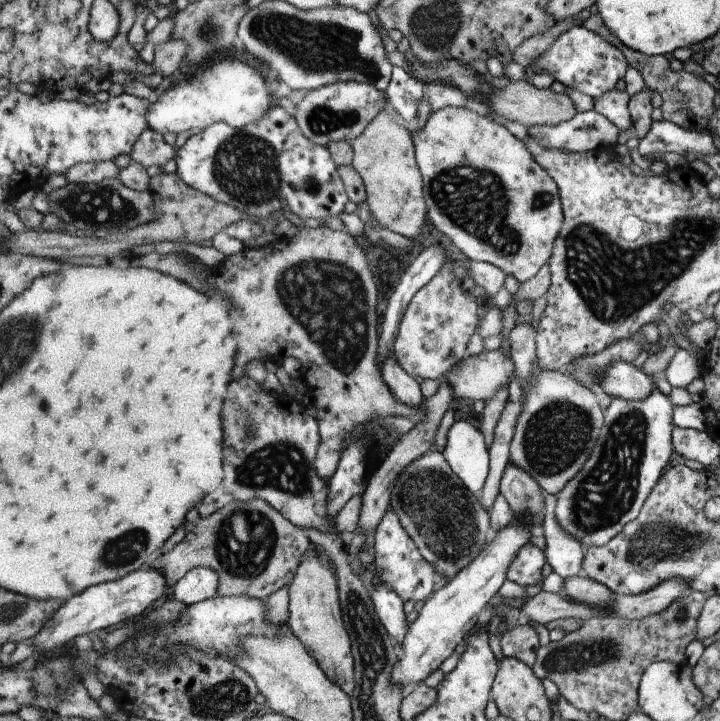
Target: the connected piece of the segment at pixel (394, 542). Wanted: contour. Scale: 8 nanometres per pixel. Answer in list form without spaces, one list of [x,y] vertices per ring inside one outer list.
[[[391,508],[391,512],[385,514],[381,524],[377,526],[373,560],[375,560],[375,568],[379,572],[381,582],[385,582],[391,590],[395,590],[403,598],[403,602],[409,602],[409,600],[425,602],[425,598],[429,594],[433,594],[433,590],[439,582],[439,574],[437,574],[435,566],[431,566],[431,562],[427,562],[427,558],[423,558],[423,554],[419,552],[419,546],[407,534],[407,530],[403,528],[403,522],[399,520],[399,516],[393,508]]]

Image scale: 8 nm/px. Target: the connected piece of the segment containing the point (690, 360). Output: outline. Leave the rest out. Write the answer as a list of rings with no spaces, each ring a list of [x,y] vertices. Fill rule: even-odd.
[[[677,350],[671,360],[669,366],[665,368],[665,380],[669,382],[671,388],[687,388],[693,380],[701,378],[701,360],[703,360],[703,352],[701,354],[691,354],[687,350]]]

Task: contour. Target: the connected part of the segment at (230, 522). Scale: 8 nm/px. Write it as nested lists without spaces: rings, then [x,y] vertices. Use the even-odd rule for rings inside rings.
[[[265,500],[231,502],[213,516],[199,518],[193,532],[189,532],[171,552],[161,554],[151,568],[165,576],[167,588],[175,588],[181,578],[195,568],[211,568],[219,574],[219,598],[253,596],[269,600],[269,596],[283,586],[291,588],[307,550],[313,548],[315,544],[311,544],[307,530],[289,522]]]

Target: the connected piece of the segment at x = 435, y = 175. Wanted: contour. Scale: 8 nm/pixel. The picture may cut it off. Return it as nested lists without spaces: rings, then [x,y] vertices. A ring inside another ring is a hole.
[[[443,108],[429,116],[423,130],[415,132],[417,162],[425,178],[427,220],[441,232],[459,252],[473,262],[485,262],[499,268],[505,276],[513,276],[519,284],[527,282],[547,262],[553,240],[559,238],[563,210],[557,198],[557,184],[547,170],[535,162],[525,146],[507,132],[503,122],[469,108]]]

